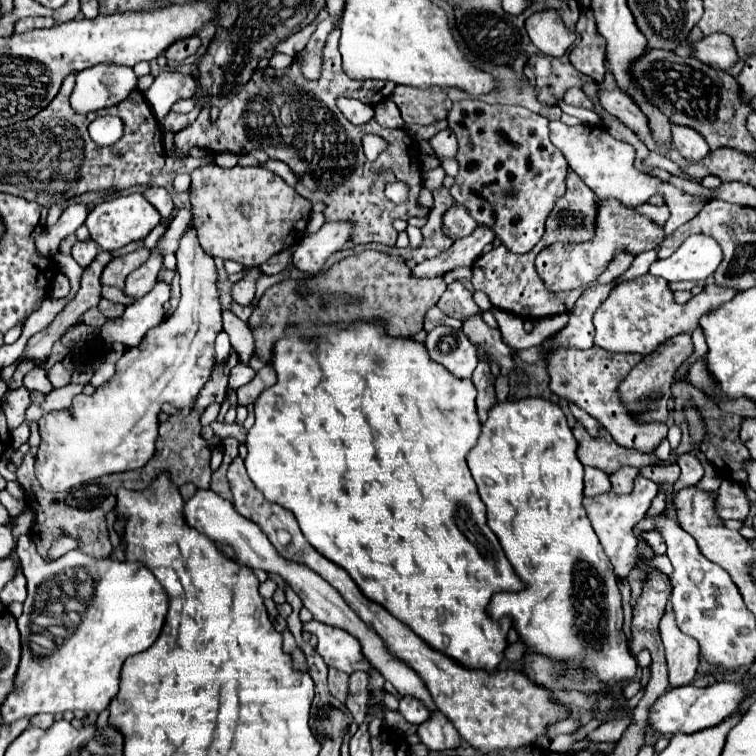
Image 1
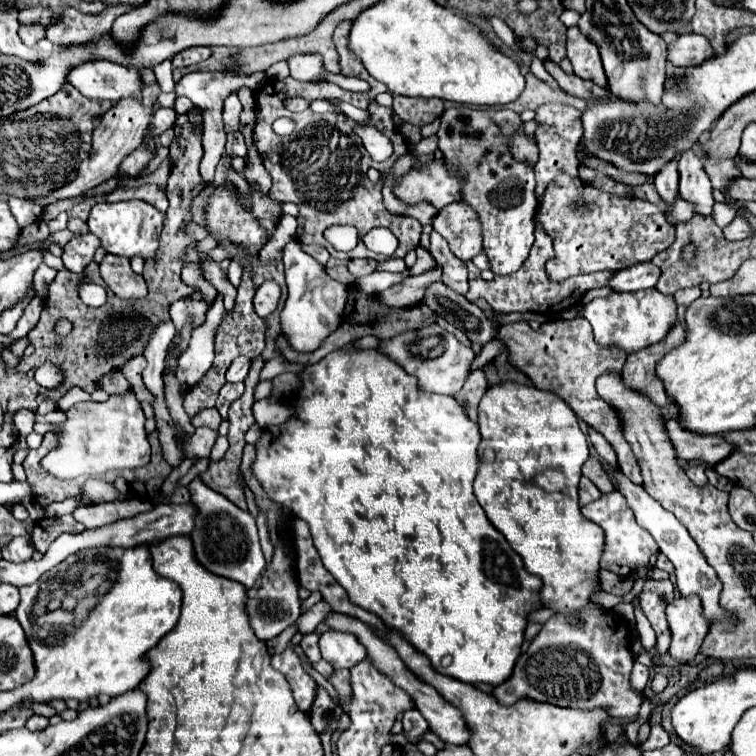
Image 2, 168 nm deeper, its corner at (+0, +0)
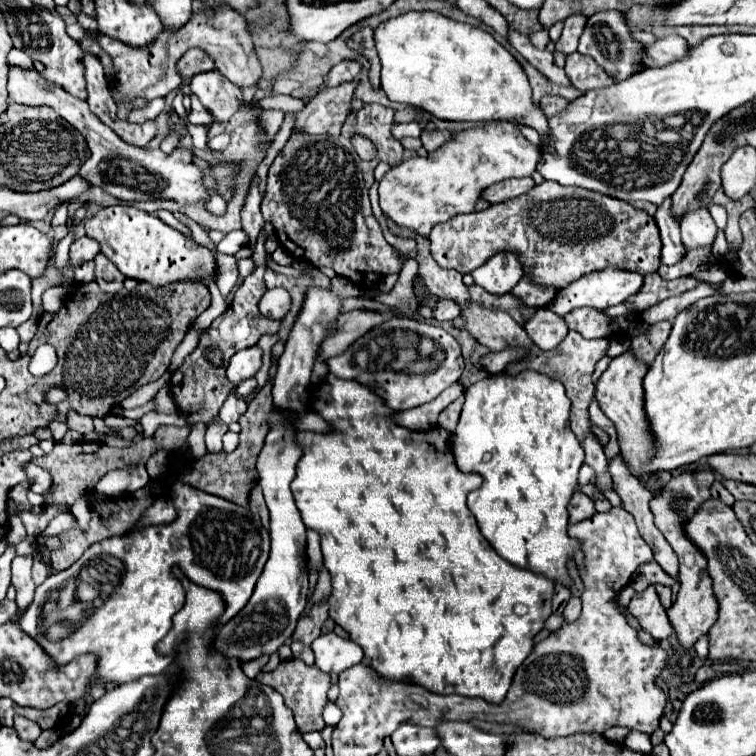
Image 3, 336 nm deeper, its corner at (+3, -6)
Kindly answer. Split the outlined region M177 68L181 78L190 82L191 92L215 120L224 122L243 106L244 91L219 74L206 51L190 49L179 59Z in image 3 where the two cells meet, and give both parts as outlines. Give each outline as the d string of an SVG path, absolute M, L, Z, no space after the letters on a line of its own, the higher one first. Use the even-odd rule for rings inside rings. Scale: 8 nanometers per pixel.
M194 48L187 51L182 59L179 59L177 68L181 78L189 81L191 78L195 77L195 75L199 75L199 73L205 73L205 71L215 69L215 63L206 51Z
M216 68L195 75L189 82L191 92L219 122L226 121L243 106L244 91L232 86Z

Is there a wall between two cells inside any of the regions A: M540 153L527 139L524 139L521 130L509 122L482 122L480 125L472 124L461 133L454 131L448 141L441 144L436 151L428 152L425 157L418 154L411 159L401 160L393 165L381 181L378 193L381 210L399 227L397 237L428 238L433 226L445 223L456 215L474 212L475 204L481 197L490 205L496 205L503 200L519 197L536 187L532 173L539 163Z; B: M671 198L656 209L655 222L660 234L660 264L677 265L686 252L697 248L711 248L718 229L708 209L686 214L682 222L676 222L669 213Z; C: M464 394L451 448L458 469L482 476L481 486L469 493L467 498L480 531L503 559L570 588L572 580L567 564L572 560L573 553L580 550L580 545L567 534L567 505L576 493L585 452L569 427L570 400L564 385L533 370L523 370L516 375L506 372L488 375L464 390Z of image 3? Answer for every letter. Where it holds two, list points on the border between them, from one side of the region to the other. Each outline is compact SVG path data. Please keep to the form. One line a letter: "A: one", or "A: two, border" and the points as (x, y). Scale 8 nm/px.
A: two, border (529, 176), (510, 177), (499, 180), (490, 184), (481, 193), (481, 196)
B: two, border (680, 222), (681, 241), (686, 251)
C: one

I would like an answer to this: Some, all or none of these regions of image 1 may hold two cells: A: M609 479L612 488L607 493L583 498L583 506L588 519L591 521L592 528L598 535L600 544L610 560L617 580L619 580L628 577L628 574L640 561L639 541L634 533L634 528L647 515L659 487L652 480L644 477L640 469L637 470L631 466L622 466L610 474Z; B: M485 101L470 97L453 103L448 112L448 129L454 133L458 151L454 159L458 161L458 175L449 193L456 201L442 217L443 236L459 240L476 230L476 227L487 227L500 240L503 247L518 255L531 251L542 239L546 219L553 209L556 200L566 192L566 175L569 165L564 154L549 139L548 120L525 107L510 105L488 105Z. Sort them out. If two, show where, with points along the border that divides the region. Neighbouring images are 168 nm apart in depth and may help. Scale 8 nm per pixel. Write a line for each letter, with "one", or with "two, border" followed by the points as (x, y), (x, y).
A: two, border (638, 470), (630, 492), (617, 493), (610, 488)
B: two, border (455, 203), (462, 204), (479, 225)

